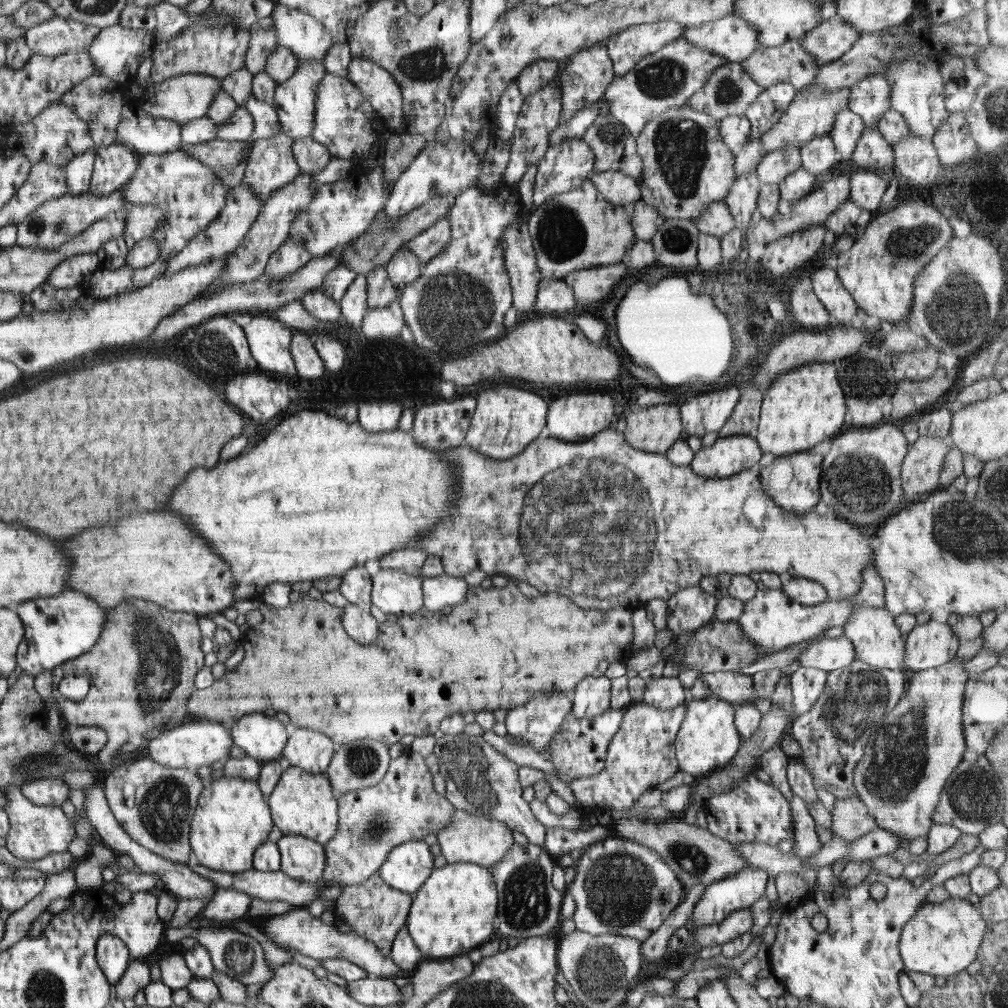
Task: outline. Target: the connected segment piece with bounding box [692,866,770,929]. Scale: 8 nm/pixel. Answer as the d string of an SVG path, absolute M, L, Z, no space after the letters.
M748 866L746 869L742 869L740 873L732 875L732 877L704 886L704 894L702 894L702 898L695 902L696 906L694 906L694 912L692 912L694 929L708 927L708 925L718 925L730 914L738 910L750 909L758 899L765 896L769 876L766 871L760 868Z

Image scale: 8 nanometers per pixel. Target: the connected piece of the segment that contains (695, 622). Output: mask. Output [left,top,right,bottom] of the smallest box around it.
[667,586,717,635]

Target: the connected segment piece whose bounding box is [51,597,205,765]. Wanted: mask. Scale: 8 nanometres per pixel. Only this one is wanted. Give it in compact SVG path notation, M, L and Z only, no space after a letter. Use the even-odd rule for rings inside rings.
M136 597L124 600L105 614L101 636L89 653L51 669L55 709L59 710L60 716L70 724L106 726L110 738L108 747L96 754L100 762L113 764L120 746L138 739L153 727L160 728L170 722L174 714L186 710L186 703L198 690L196 674L204 666L202 616L177 613ZM140 664L144 666L140 668ZM68 676L84 676L90 680L86 700L72 702L58 692L58 684Z

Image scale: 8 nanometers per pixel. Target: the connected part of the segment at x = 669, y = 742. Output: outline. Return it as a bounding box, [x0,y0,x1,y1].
[568,702,686,817]

